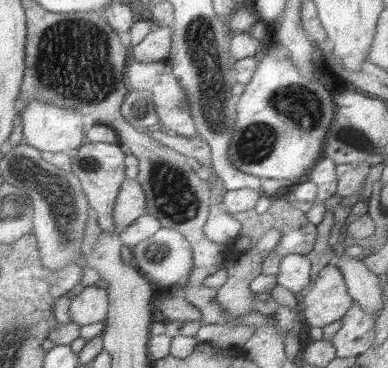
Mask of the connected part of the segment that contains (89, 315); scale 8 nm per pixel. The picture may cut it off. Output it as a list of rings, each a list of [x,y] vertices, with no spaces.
[[[85,287],[77,297],[69,303],[69,319],[71,323],[85,327],[93,323],[105,323],[107,319],[107,291],[101,287]]]

